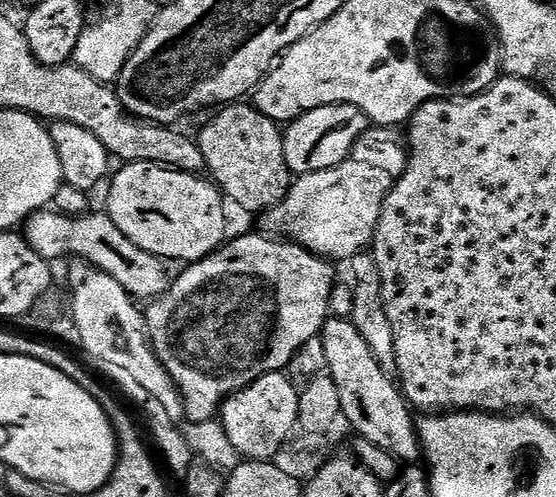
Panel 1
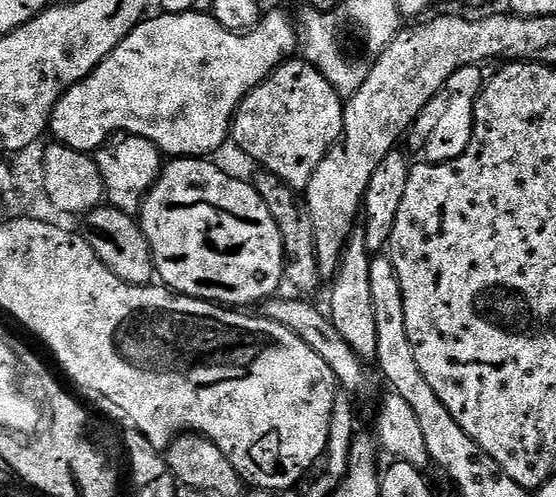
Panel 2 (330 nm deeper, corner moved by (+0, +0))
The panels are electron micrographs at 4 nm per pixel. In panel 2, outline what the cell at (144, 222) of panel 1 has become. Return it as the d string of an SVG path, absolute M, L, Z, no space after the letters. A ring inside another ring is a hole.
M172 158L163 165L159 178L156 179L154 187L148 191L148 196L144 200L144 205L140 207L138 219L140 229L144 231L144 237L148 240L148 245L152 251L152 262L154 272L157 277L160 276L165 285L171 291L181 296L192 296L196 300L211 300L213 304L221 306L231 306L233 309L240 310L245 306L243 304L256 304L275 297L280 288L280 284L285 283L284 278L284 239L278 230L278 222L270 218L270 210L266 210L266 202L257 194L255 187L244 180L239 180L236 176L231 176L228 172L223 172L220 168L212 165L213 161L208 158Z

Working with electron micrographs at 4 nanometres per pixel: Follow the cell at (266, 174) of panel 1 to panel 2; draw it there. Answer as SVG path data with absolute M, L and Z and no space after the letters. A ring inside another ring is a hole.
M263 170L257 171L254 187L266 202L266 210L270 210L270 218L278 222L278 230L284 239L284 278L290 285L297 288L299 295L304 298L315 297L321 281L318 279L318 265L316 262L316 231L308 217L307 207L298 197L297 189L291 188L286 182L282 182L274 173Z

